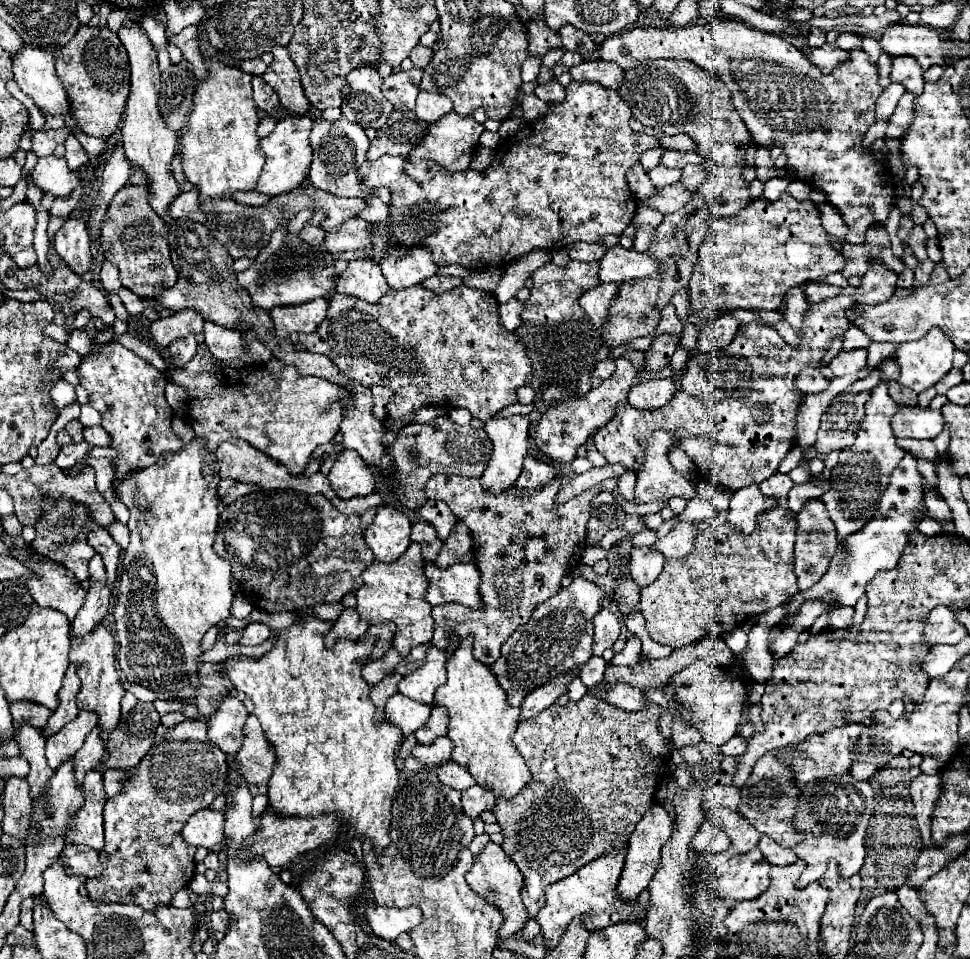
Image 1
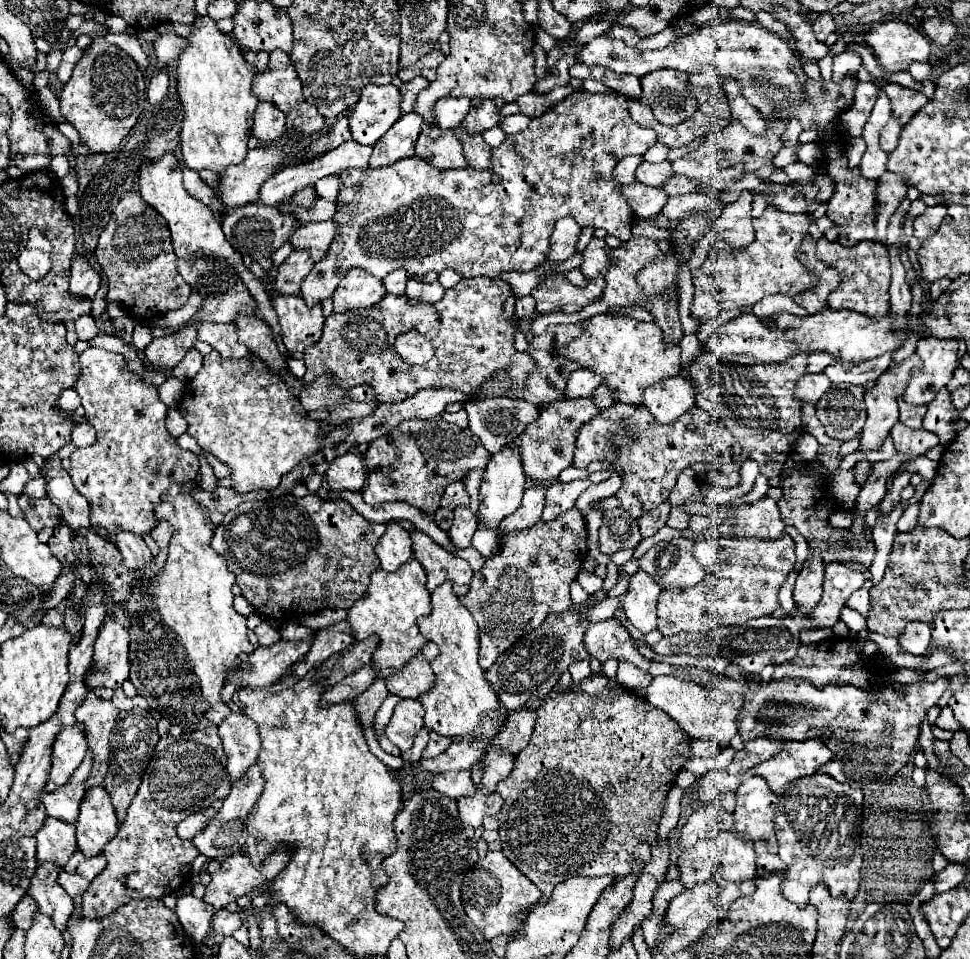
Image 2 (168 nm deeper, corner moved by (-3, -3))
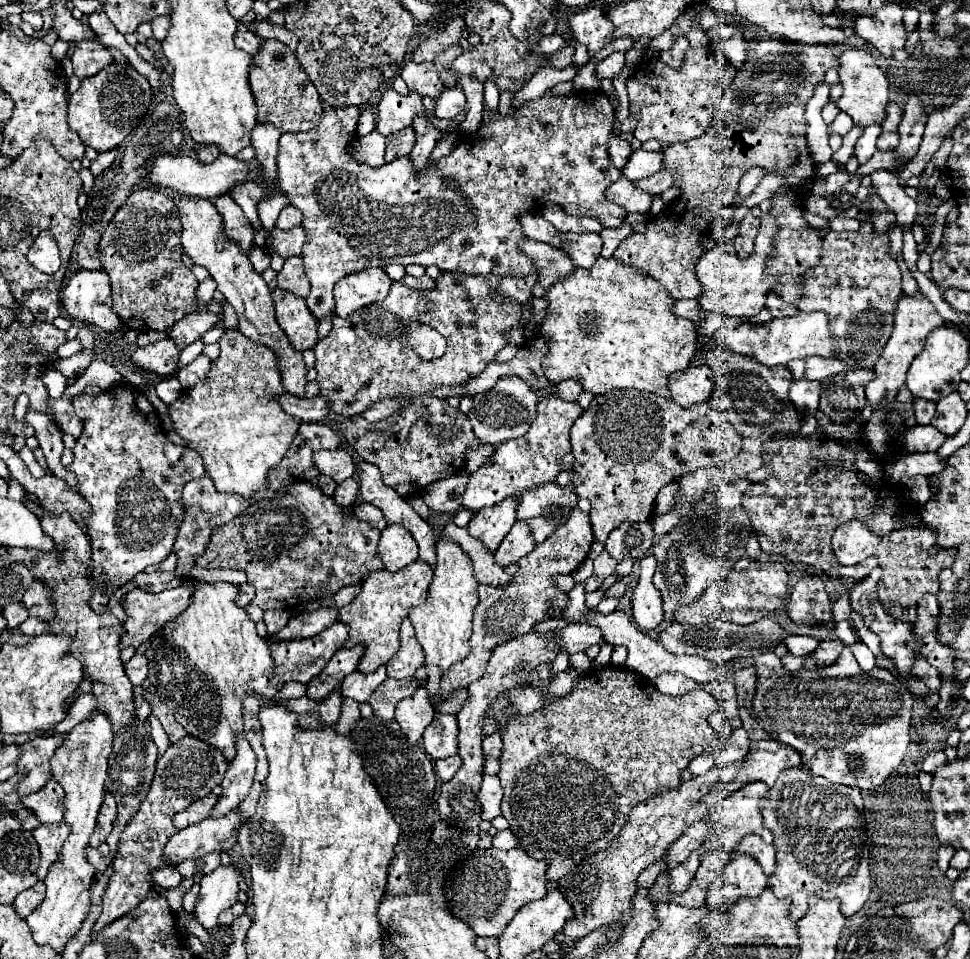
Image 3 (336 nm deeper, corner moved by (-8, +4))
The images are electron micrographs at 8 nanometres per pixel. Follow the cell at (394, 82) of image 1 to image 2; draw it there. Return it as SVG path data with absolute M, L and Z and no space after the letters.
M415 77L411 81L405 81L401 85L401 95L403 95L403 101L401 101L401 109L403 113L411 113L413 111L413 105L415 105L415 99L419 95L419 91L423 91L425 87L429 85L429 81L425 77Z

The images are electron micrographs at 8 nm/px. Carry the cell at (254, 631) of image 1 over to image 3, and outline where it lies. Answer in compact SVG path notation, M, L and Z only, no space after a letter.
M266 610L264 612L264 622L268 626L268 636L274 636L276 632L280 632L286 626L288 620L290 620L288 610Z

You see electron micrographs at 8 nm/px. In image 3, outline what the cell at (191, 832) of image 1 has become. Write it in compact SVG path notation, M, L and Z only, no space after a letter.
M208 794L206 798L194 802L194 804L188 806L186 810L178 812L172 822L176 824L178 830L182 830L182 828L186 828L186 826L190 826L190 824L202 822L204 818L210 816L210 812L212 812L212 808L216 806L216 802L218 802L218 796L216 796L216 794Z

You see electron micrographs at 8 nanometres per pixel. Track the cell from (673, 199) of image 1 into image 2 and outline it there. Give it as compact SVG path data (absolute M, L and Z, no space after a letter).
M643 183L619 185L619 193L627 199L627 205L639 219L659 215L667 203L667 195L659 187L647 187Z

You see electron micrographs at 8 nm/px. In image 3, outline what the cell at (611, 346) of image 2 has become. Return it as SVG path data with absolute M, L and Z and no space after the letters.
M598 256L596 264L588 270L574 268L574 272L554 284L546 292L548 316L540 324L538 334L548 342L550 350L542 360L544 374L550 382L558 384L568 378L580 378L582 388L592 394L606 394L614 388L636 388L668 398L666 382L672 372L684 370L696 350L696 326L692 320L672 314L674 300L660 284L642 276L636 268L626 266L614 258Z

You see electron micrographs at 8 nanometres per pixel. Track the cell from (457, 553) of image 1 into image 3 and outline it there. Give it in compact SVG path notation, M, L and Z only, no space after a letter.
M552 394L538 402L538 416L530 426L530 432L522 438L508 440L500 446L496 446L494 452L494 464L488 468L480 468L474 474L470 474L470 482L464 492L464 508L470 512L478 512L486 506L498 504L508 494L520 496L520 492L554 482L558 472L572 470L572 450L570 450L570 428L574 420L584 412L580 404L560 400L560 396Z

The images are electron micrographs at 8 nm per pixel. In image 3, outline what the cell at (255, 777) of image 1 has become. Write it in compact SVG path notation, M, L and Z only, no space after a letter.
M234 808L226 816L202 820L200 824L178 830L168 840L164 852L172 864L180 864L186 858L202 858L210 852L228 852L238 844L242 824L240 808Z

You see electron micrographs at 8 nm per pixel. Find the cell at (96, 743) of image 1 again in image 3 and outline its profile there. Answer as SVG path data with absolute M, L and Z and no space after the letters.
M48 780L48 784L42 790L24 796L22 802L40 818L40 822L46 824L58 824L64 816L64 790L54 780Z

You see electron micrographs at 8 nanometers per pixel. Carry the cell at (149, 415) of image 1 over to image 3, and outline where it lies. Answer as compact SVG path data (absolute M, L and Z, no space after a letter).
M122 384L110 390L100 390L98 394L80 392L74 396L74 412L84 422L84 434L76 440L74 462L68 466L78 478L80 492L92 506L92 520L86 520L88 536L92 544L92 576L98 582L90 606L100 612L118 586L124 586L138 572L150 564L160 564L172 552L178 526L182 522L184 506L180 502L182 488L192 478L202 478L206 474L204 460L200 460L196 450L186 450L168 440L160 426L158 412L154 404L144 396L142 390L126 386L132 394L132 402L122 406Z

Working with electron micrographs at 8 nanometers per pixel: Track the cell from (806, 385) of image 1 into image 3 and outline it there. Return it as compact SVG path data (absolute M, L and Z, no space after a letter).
M794 380L790 386L790 402L804 414L806 410L814 414L818 410L818 398L820 398L822 382L820 380Z

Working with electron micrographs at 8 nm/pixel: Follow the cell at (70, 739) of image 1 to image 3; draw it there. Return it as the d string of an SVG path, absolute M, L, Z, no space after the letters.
M54 734L48 738L36 738L36 746L34 742L22 746L22 756L18 758L18 772L26 770L26 778L18 786L18 792L22 796L44 788L48 778L52 778L50 758L56 748L64 742L64 738L64 734Z

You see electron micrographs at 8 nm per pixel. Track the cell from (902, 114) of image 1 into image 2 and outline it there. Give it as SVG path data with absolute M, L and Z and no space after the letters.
M891 117L887 121L887 125L883 127L883 131L881 131L881 141L879 141L881 149L891 153L899 145L899 135L901 135L901 125L899 125L899 121L895 117Z

